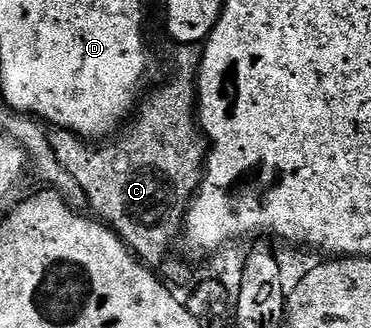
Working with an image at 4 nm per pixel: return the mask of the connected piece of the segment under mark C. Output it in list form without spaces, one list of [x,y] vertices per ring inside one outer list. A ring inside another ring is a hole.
[[[187,42],[172,44],[171,63],[173,71],[171,77],[161,84],[146,100],[140,102],[137,109],[139,121],[132,129],[125,141],[113,147],[89,144],[73,131],[52,126],[47,137],[57,160],[85,190],[91,211],[106,226],[111,226],[137,257],[146,264],[157,265],[165,259],[167,250],[178,239],[184,228],[184,216],[188,204],[204,179],[204,172],[208,158],[208,140],[205,138],[197,111],[197,81],[201,71],[202,57],[205,55],[204,44]]]

